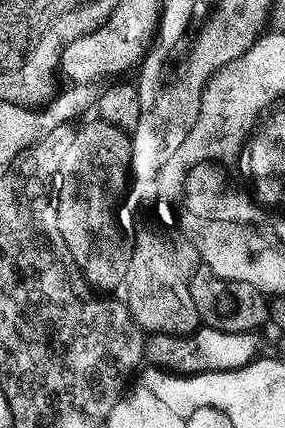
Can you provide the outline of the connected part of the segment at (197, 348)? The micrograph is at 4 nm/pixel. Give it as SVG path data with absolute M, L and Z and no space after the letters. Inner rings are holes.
M199 327L193 333L151 333L144 341L144 357L153 368L191 377L197 373L223 373L249 365L259 356L257 332L237 333Z

